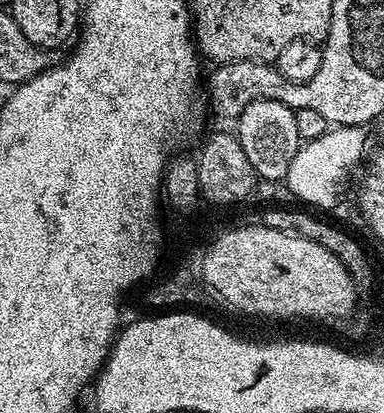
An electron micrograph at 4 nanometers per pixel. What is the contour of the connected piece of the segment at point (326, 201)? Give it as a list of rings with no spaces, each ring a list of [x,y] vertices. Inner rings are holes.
[[[340,125],[327,128],[326,134],[320,139],[305,142],[292,159],[292,167],[288,167],[284,185],[315,210],[336,208],[338,200],[345,195],[346,188],[350,185],[350,176],[359,172],[367,156],[366,132],[367,130],[360,125]]]

